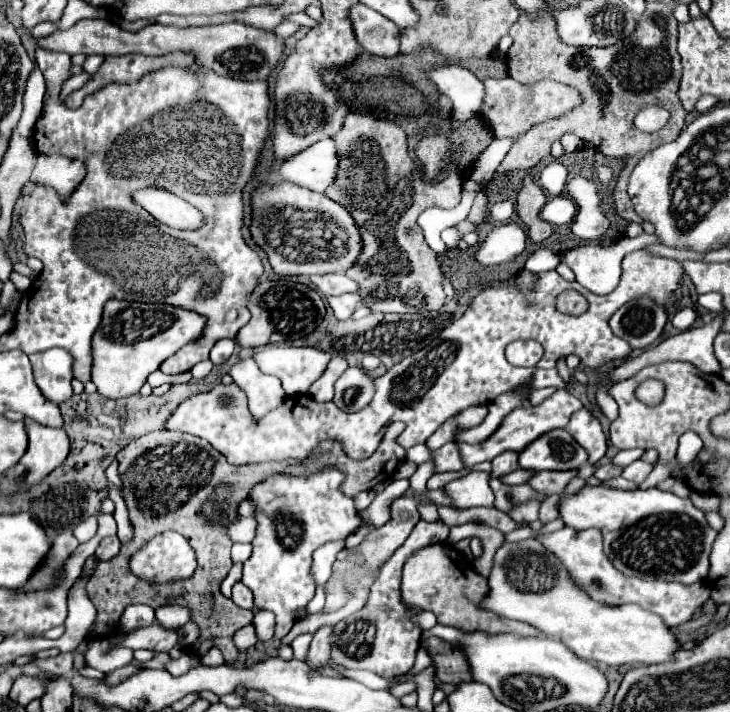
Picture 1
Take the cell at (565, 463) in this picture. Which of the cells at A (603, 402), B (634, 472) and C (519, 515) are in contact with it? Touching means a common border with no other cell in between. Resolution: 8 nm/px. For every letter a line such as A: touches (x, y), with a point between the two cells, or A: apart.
A: apart
B: apart
C: apart

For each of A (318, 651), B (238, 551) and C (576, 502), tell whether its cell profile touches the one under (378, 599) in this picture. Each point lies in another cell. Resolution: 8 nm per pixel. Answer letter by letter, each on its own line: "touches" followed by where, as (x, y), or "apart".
A: touches (329, 645)
B: apart
C: apart

